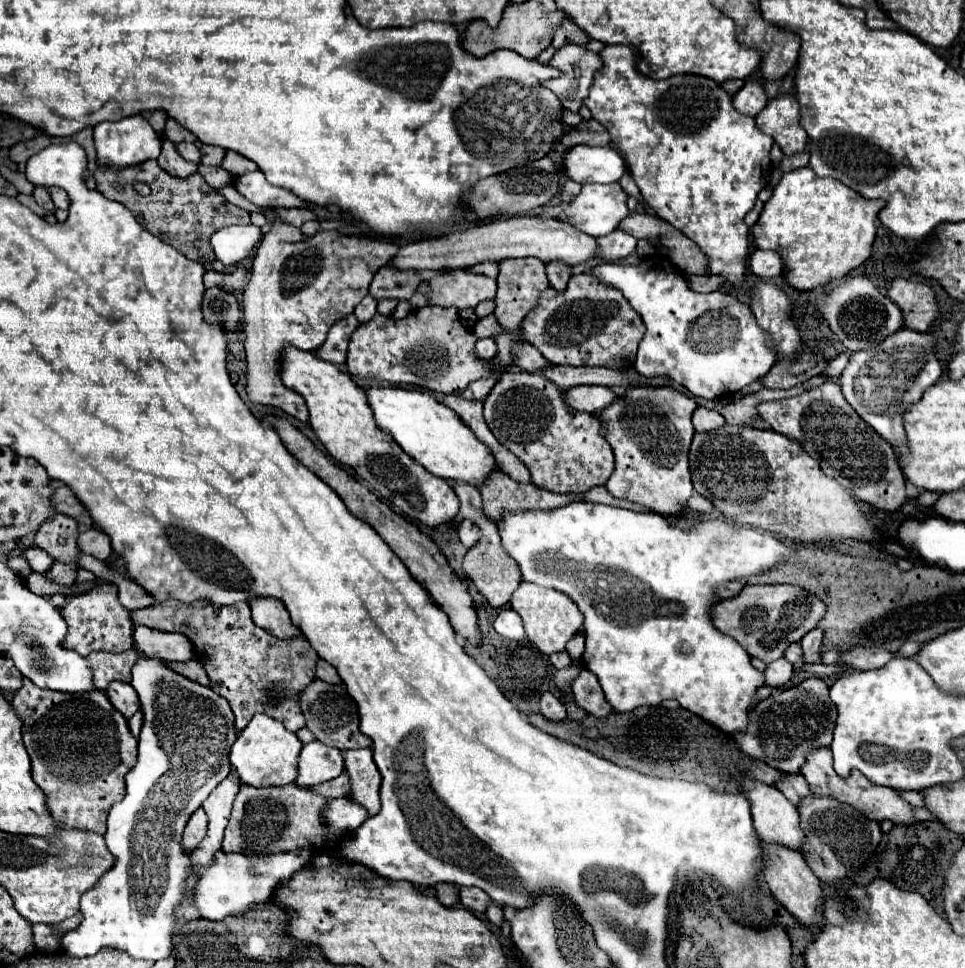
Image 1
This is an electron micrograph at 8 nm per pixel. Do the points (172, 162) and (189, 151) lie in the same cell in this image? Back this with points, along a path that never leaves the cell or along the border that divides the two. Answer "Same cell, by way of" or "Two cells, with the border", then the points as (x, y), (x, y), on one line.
Two cells, with the border (175, 144), (176, 151), (178, 151), (178, 153), (186, 161), (199, 165)

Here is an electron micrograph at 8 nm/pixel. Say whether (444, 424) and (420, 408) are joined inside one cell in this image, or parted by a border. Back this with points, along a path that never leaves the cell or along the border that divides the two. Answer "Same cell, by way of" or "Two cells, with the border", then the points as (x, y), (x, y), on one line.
Same cell, by way of (443, 425)

